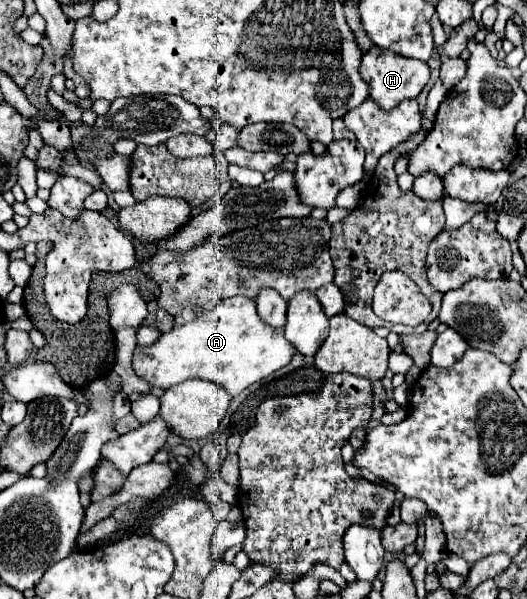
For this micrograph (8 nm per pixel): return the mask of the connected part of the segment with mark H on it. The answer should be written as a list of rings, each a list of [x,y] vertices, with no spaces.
[[[370,47],[368,53],[362,57],[360,65],[360,75],[368,83],[370,89],[370,99],[384,111],[394,109],[406,99],[416,99],[420,91],[426,87],[430,79],[430,69],[424,61],[418,59],[408,59],[408,57],[398,57],[396,53],[386,53],[386,49],[374,49]]]

